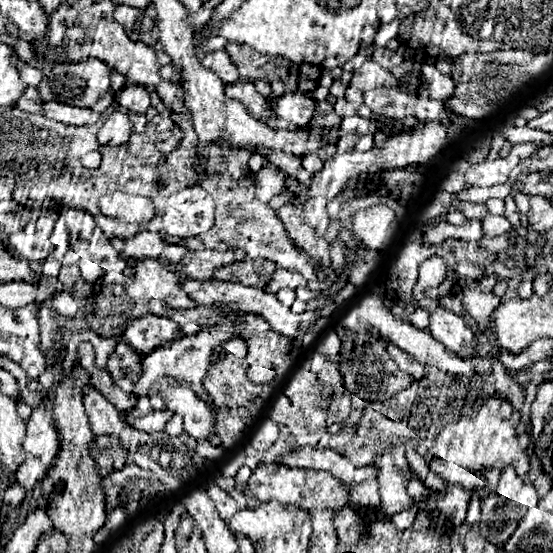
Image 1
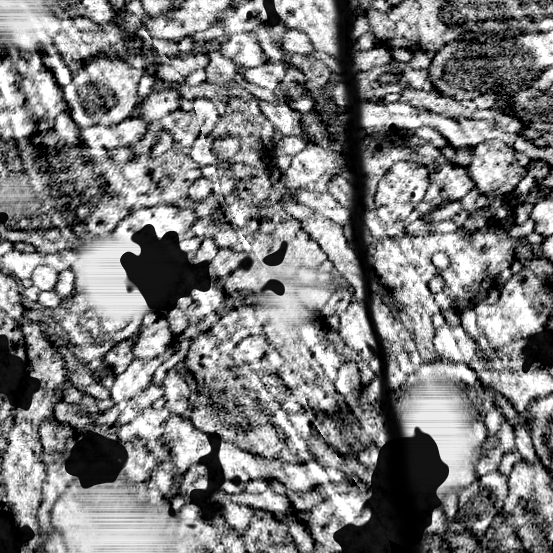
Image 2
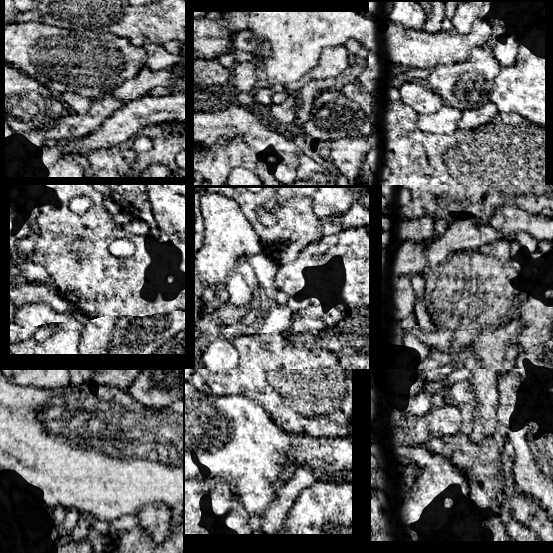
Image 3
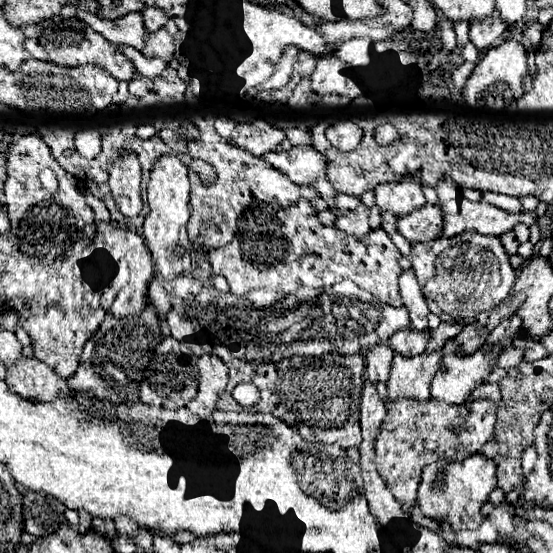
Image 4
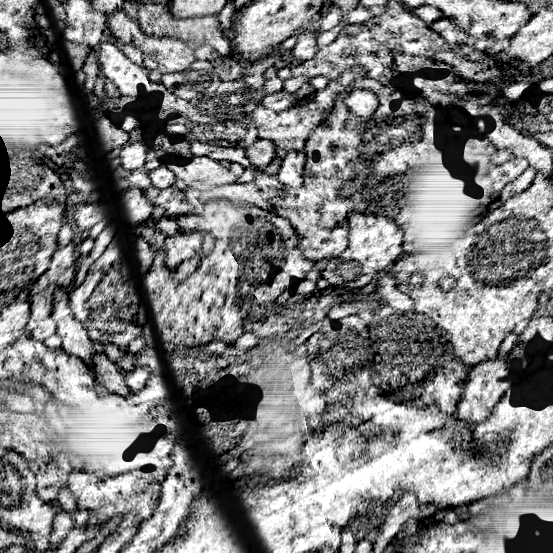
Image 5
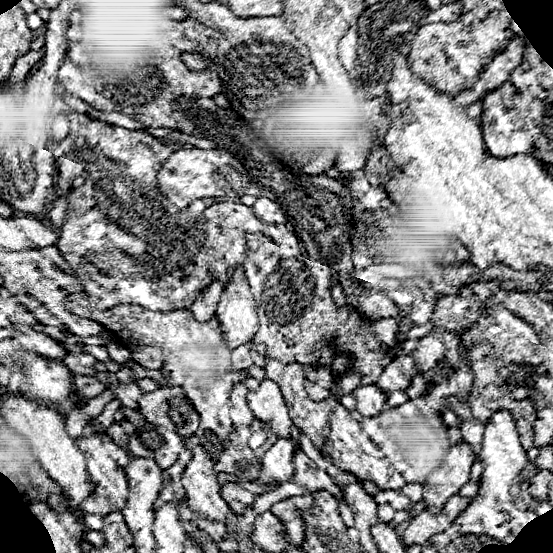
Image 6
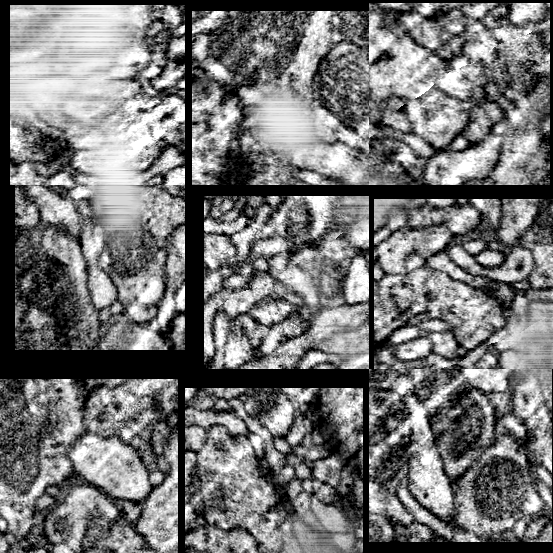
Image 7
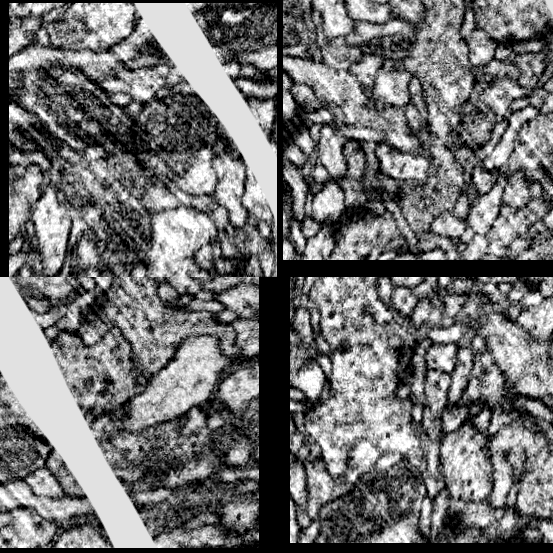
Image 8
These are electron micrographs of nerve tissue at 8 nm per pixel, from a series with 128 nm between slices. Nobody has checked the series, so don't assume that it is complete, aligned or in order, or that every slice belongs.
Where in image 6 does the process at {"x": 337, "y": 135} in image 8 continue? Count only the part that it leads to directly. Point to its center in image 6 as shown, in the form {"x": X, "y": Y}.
{"x": 268, "y": 536}

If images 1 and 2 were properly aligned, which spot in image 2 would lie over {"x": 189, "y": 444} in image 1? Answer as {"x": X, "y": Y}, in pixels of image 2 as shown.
{"x": 161, "y": 424}

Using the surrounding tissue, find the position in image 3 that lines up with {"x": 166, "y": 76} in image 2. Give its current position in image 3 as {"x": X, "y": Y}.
{"x": 404, "y": 74}

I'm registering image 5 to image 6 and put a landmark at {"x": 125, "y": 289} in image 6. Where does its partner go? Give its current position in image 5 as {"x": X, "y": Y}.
{"x": 355, "y": 122}

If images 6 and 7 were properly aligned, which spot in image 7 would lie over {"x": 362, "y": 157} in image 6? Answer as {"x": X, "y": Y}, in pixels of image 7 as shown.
{"x": 510, "y": 150}

